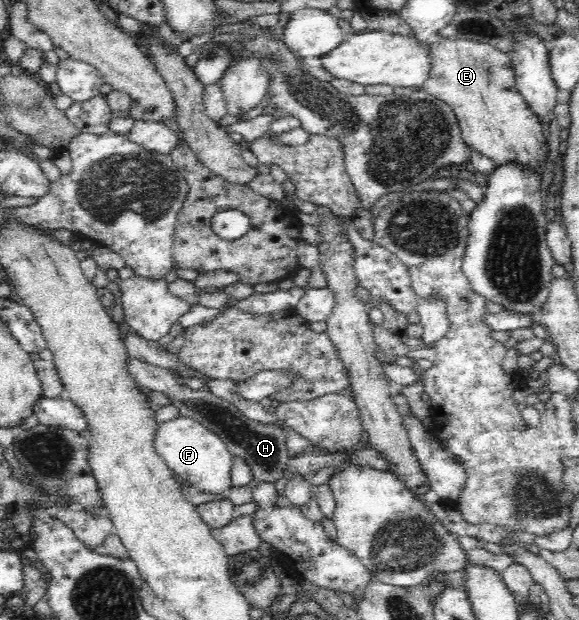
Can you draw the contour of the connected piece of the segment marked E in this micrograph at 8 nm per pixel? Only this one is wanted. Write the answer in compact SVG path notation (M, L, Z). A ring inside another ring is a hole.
M434 35L430 42L433 67L422 88L453 108L465 144L477 155L491 159L496 167L516 165L524 171L545 175L551 163L545 134L547 124L531 110L516 88L510 53L468 39L451 41Z

